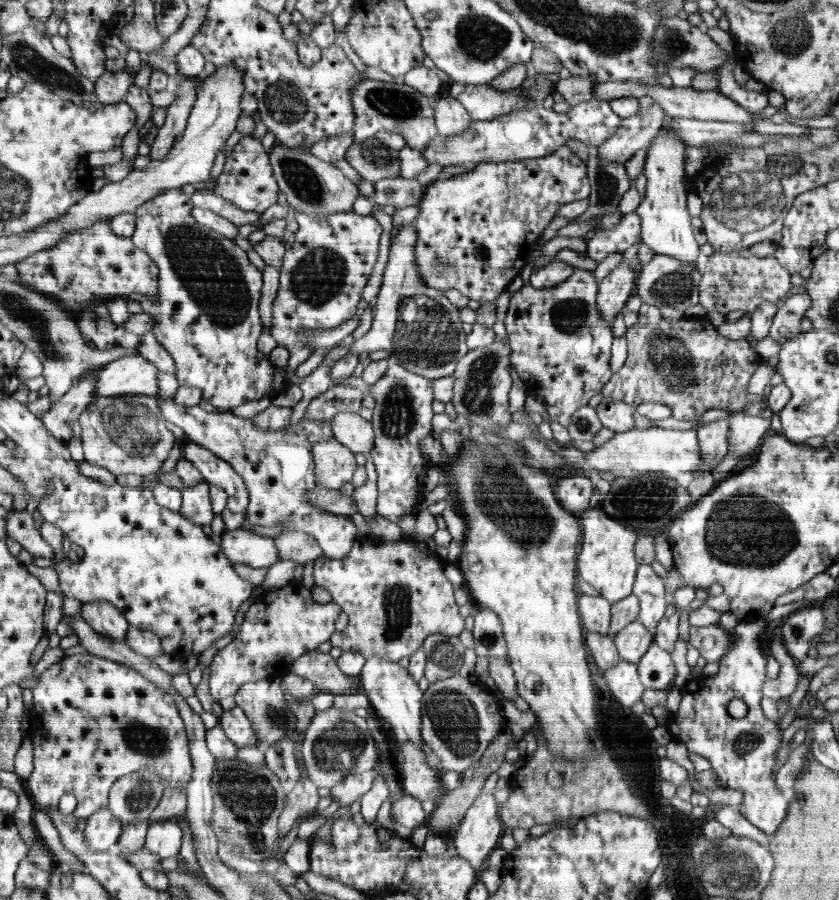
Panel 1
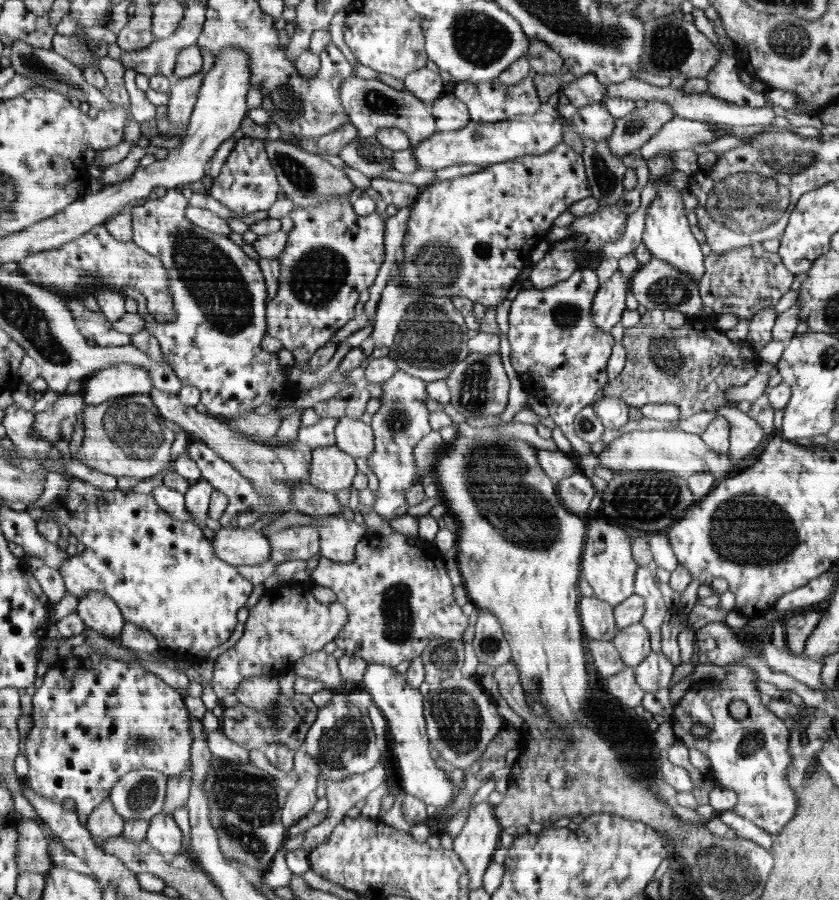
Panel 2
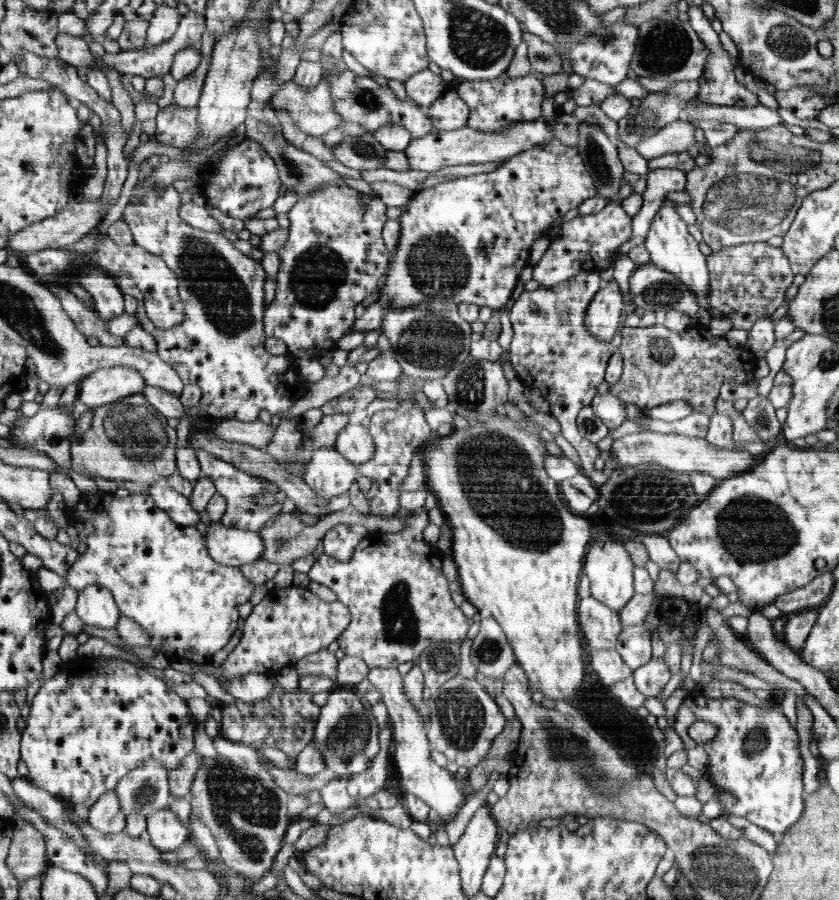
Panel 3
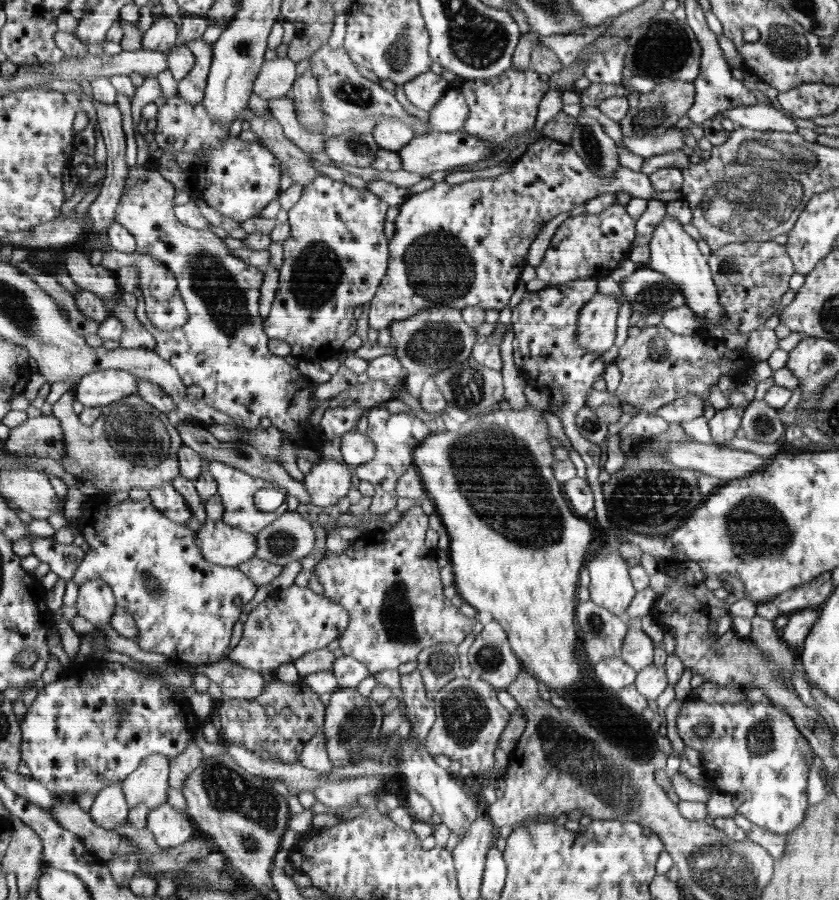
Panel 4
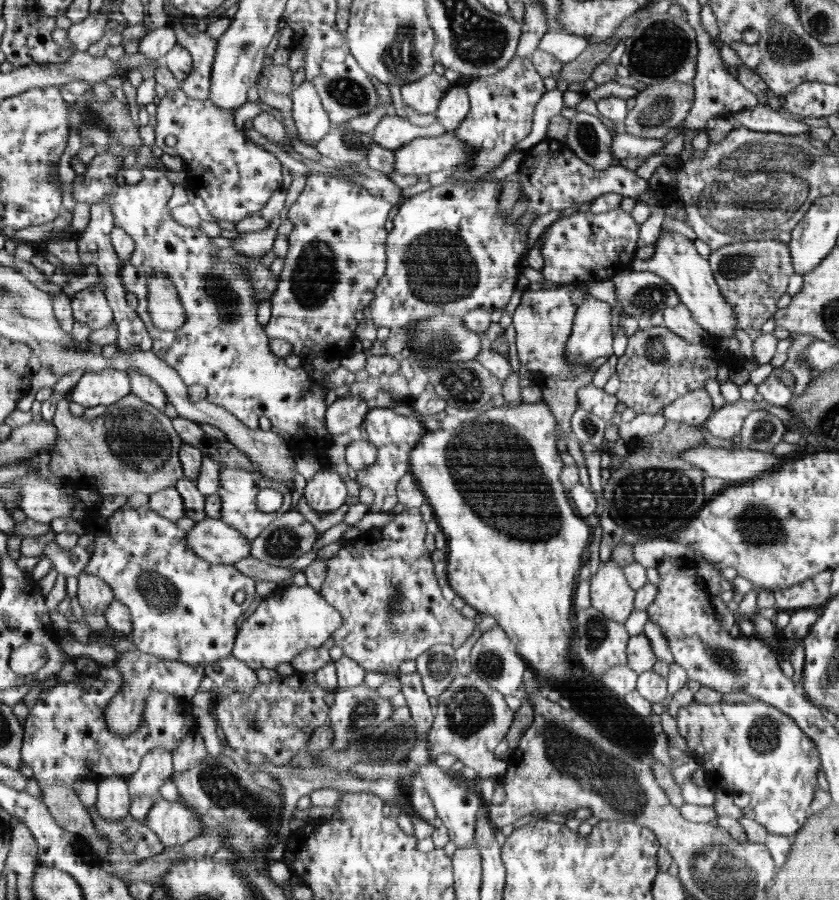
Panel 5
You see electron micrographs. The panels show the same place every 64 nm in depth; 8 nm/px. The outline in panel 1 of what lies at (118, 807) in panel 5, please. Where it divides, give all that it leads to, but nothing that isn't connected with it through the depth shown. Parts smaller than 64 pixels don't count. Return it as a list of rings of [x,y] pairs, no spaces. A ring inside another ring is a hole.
[[[108,807],[87,817],[82,830],[87,846],[99,854],[113,851],[123,832],[123,825]]]

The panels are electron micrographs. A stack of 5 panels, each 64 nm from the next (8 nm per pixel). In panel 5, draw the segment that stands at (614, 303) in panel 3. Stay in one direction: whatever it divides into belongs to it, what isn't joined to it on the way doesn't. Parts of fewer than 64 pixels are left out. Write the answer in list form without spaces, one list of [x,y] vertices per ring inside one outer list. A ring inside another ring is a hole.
[[[588,296],[575,316],[574,330],[567,342],[567,360],[573,367],[588,367],[593,360],[600,357],[610,357],[613,354],[612,340],[612,310],[615,304],[610,306],[608,302],[596,300]]]

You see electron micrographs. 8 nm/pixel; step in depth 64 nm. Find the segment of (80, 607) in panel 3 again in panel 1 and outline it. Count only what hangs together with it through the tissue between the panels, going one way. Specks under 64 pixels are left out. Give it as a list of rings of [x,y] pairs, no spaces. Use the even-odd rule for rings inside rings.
[[[107,600],[84,602],[79,614],[97,634],[118,643],[127,640],[130,622],[118,607]]]

